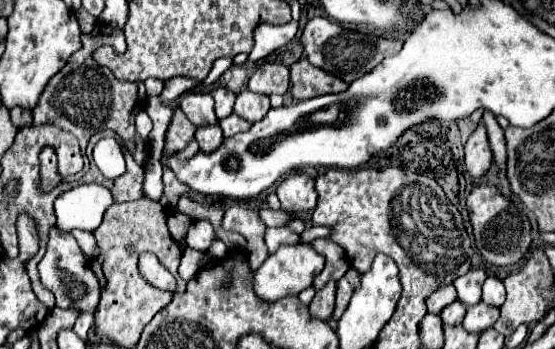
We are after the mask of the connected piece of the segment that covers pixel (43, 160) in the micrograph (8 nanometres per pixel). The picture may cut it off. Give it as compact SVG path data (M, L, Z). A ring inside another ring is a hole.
M44 147L39 155L40 174L42 191L51 191L61 181L62 177L58 173L58 161L54 155L54 149L51 147Z

